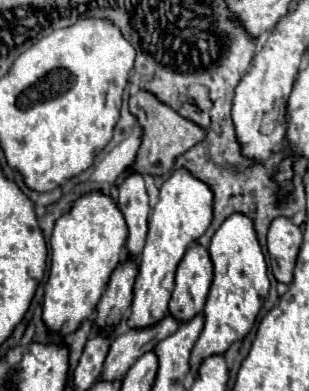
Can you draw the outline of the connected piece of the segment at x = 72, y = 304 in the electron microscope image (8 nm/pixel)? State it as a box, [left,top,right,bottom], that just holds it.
[43,192,127,336]

